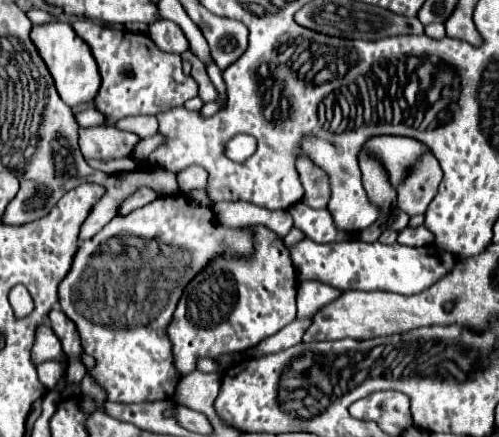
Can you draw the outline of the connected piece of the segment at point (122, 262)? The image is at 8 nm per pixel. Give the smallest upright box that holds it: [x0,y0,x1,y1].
[59,193,253,403]

